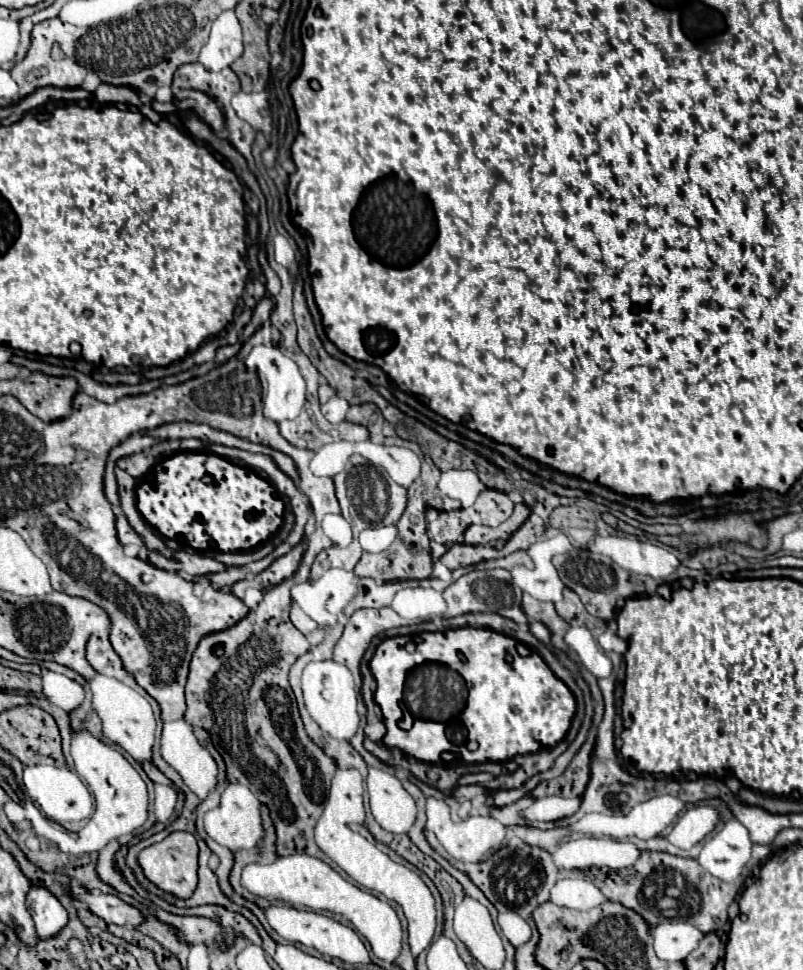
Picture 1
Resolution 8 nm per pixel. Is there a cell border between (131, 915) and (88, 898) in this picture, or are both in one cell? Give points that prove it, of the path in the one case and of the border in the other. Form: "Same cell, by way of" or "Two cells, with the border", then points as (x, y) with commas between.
Same cell, by way of (113, 913)

